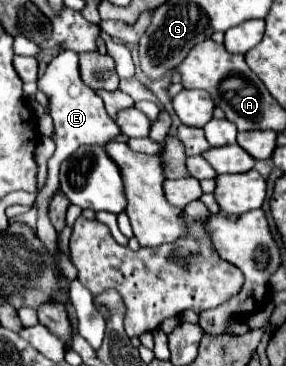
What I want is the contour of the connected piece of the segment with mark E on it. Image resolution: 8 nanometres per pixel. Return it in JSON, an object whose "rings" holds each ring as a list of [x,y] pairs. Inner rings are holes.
{"rings":[[[63,51],[61,55],[57,55],[49,65],[45,75],[39,79],[39,91],[45,93],[47,101],[49,101],[49,115],[53,119],[53,141],[55,141],[55,153],[49,159],[49,177],[47,177],[47,185],[45,189],[37,195],[37,203],[39,203],[39,221],[37,221],[37,235],[39,239],[45,243],[45,247],[49,249],[49,253],[55,253],[55,229],[49,223],[47,217],[47,207],[49,207],[49,197],[57,193],[59,189],[59,167],[61,163],[75,153],[81,145],[105,145],[111,139],[115,139],[121,131],[117,127],[117,123],[107,115],[105,107],[103,107],[103,99],[89,87],[83,85],[81,77],[79,77],[79,59],[73,51]]]}

